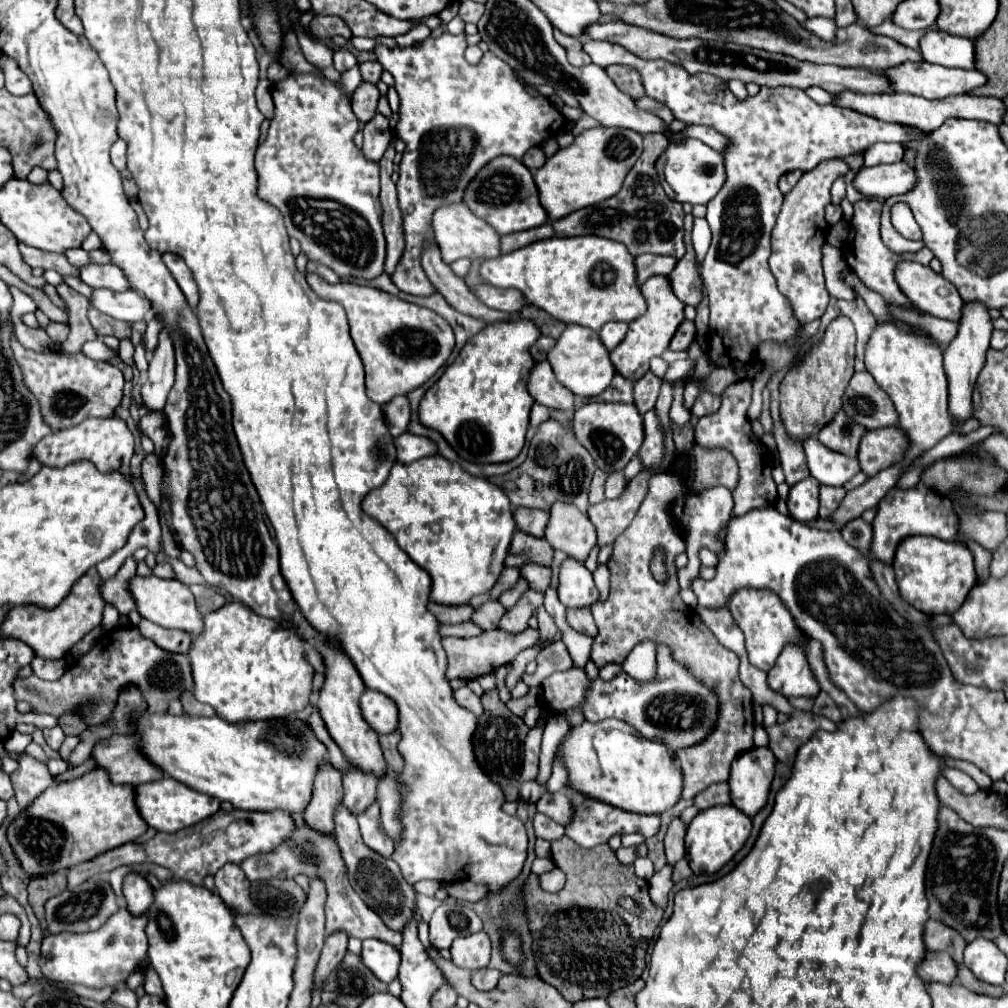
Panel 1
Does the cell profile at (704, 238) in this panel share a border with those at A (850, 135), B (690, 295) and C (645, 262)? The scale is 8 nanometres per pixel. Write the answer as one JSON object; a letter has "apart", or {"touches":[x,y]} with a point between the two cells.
{"A":{"touches":[710,240]},"B":{"touches":[692,243]},"C":"apart"}

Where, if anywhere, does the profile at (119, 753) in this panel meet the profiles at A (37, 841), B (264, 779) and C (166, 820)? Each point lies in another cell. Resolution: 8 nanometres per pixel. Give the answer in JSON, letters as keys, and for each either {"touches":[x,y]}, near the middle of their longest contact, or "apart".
{"A":{"touches":[111,780]},"B":{"touches":[147,757]},"C":{"touches":[149,781]}}

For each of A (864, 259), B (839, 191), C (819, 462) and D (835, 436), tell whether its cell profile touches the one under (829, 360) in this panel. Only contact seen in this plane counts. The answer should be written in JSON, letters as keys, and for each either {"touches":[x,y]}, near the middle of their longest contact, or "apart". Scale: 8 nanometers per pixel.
{"A":"apart","B":"apart","C":{"touches":[808,438]},"D":{"touches":[827,423]}}

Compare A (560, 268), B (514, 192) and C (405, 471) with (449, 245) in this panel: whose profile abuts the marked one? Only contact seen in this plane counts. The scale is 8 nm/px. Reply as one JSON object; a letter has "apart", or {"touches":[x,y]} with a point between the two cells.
{"A":{"touches":[491,257]},"B":{"touches":[481,218]},"C":"apart"}

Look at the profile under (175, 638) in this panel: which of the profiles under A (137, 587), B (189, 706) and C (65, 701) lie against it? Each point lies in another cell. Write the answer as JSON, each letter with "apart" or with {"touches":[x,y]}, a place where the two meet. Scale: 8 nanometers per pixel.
{"A":{"touches":[168,627]},"B":"apart","C":{"touches":[156,644]}}

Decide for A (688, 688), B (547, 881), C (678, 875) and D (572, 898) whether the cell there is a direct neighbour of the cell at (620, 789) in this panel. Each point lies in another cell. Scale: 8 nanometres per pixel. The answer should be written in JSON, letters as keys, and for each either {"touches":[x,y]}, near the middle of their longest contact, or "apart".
{"A":{"touches":[636,731]},"B":"apart","C":"apart","D":"apart"}

